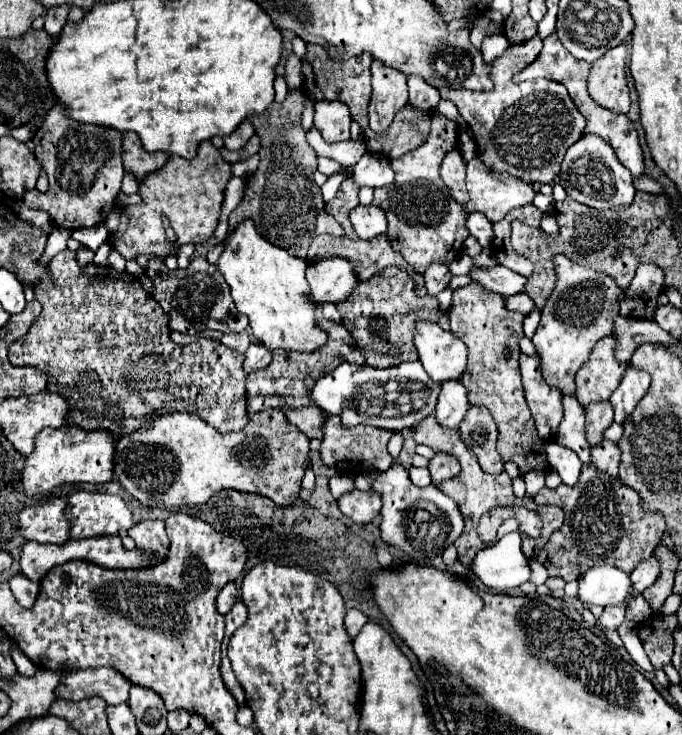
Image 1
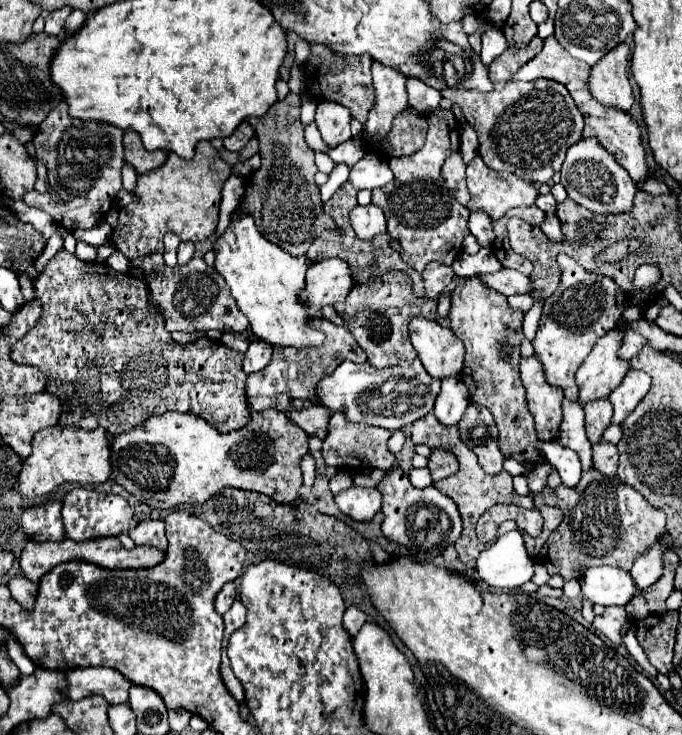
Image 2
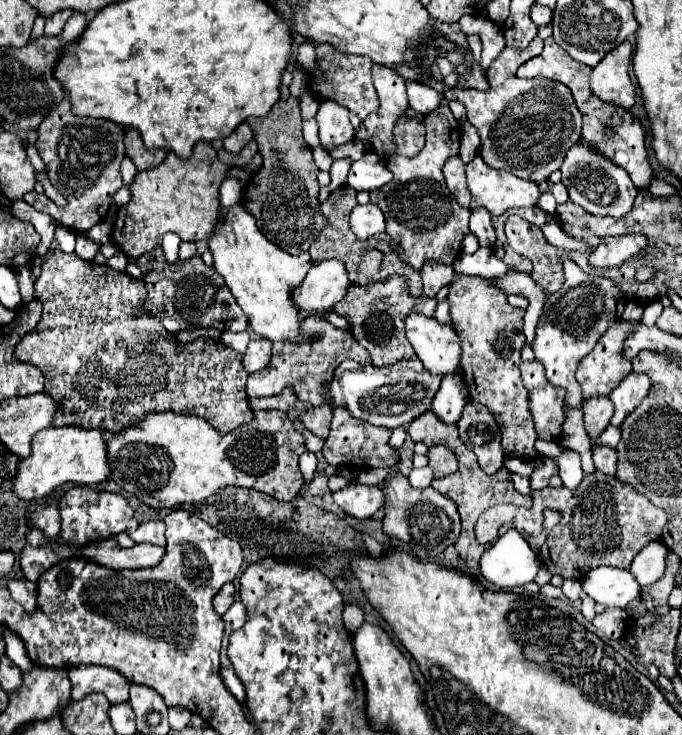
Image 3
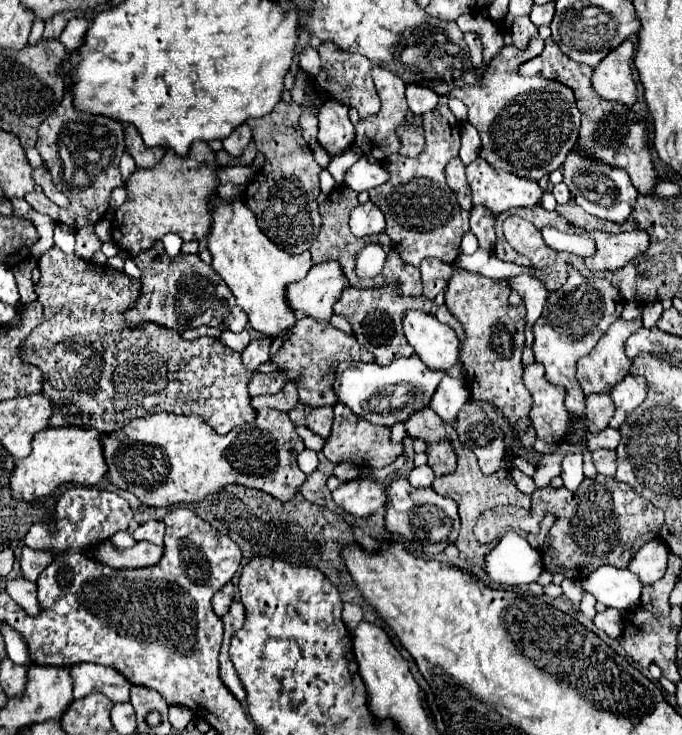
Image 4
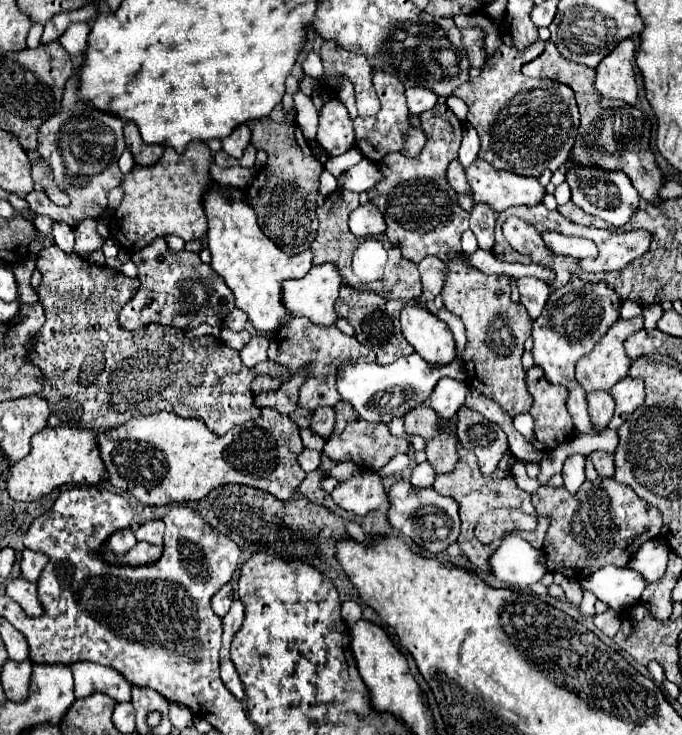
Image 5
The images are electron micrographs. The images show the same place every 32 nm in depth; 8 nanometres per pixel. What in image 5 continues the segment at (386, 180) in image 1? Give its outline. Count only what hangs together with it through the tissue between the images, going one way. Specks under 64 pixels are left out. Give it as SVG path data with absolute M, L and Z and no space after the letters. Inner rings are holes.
M362 158L356 166L352 166L348 172L344 172L338 178L338 186L348 188L352 192L366 192L382 180L384 180L384 174L380 172L378 164L370 158Z

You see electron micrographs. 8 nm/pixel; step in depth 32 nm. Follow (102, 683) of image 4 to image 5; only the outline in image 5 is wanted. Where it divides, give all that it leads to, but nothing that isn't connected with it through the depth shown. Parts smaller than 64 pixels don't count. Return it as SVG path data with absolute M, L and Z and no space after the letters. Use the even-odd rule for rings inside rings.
M80 662L72 664L72 676L74 676L74 696L84 698L94 692L102 692L106 696L112 696L114 702L128 702L130 700L130 684L124 680L124 676L108 666L98 666L92 662Z

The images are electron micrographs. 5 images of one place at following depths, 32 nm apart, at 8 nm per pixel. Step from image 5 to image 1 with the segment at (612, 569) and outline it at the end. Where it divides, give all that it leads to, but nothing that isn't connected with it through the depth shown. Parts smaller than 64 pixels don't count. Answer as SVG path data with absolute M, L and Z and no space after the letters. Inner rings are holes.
M612 566L590 568L578 580L578 598L582 604L608 606L618 604L630 592L630 576Z

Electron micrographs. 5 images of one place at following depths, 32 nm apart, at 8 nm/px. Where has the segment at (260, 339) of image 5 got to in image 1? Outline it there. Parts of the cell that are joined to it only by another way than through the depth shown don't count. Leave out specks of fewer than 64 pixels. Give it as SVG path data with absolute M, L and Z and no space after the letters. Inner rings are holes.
M250 344L250 348L246 350L244 370L246 370L246 374L256 372L256 370L268 366L270 360L272 360L272 354L266 352L266 348L260 348L260 344Z

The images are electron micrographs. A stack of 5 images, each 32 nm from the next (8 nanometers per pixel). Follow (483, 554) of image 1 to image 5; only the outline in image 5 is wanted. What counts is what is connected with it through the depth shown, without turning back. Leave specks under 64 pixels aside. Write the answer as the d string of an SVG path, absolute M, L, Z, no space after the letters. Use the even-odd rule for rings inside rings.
M518 534L504 536L502 544L492 552L488 564L494 578L512 586L536 584L548 572L544 552L532 548Z

